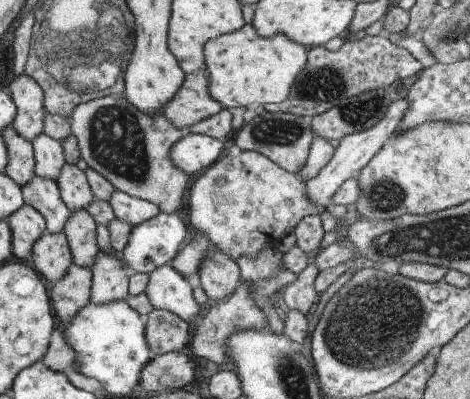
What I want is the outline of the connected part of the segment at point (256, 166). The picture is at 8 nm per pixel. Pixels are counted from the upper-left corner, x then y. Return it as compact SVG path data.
M232 150L231 153L227 153L222 158L216 159L210 166L207 166L203 171L192 178L191 182L188 184L188 222L191 224L194 230L198 230L201 235L207 238L207 241L215 247L221 253L230 257L230 260L236 262L238 257L248 257L252 259L263 248L276 248L279 244L281 238L284 234L292 232L295 226L302 220L302 218L308 215L319 216L323 211L317 204L311 203L305 193L305 183L302 182L296 175L286 172L283 168L280 168L275 162L272 162L269 158L266 158L263 154L259 152L249 150L249 151L236 151Z

